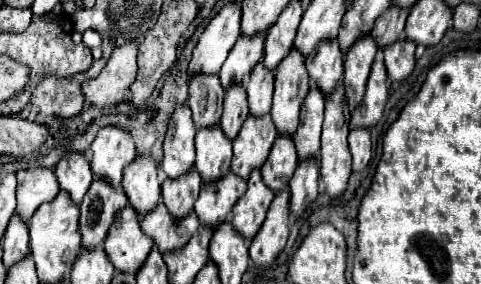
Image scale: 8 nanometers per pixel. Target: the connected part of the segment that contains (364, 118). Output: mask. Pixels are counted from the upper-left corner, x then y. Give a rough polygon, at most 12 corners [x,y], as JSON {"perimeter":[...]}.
{"perimeter":[[382,53],[370,71],[350,129],[372,129],[384,115],[388,77]]}

